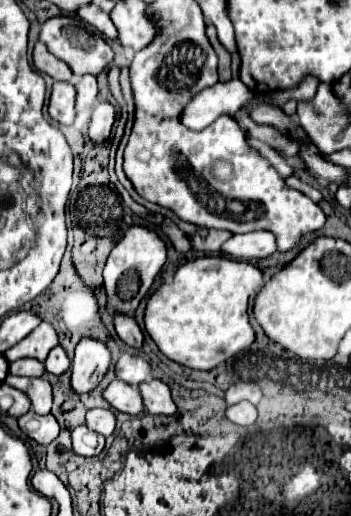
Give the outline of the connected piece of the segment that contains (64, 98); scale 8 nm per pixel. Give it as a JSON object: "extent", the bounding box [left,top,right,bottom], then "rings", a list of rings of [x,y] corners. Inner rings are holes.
{"extent":[49,82,75,126],"rings":[[[55,82],[49,98],[51,120],[71,126],[75,120],[75,88],[69,82]]]}

